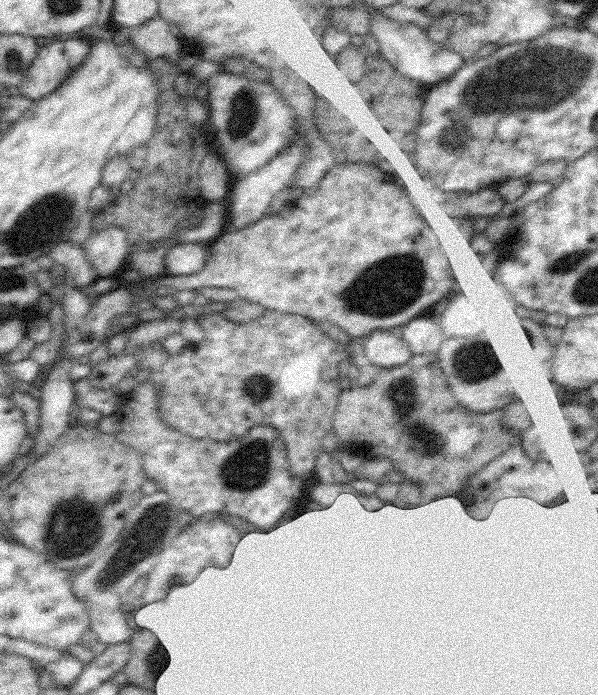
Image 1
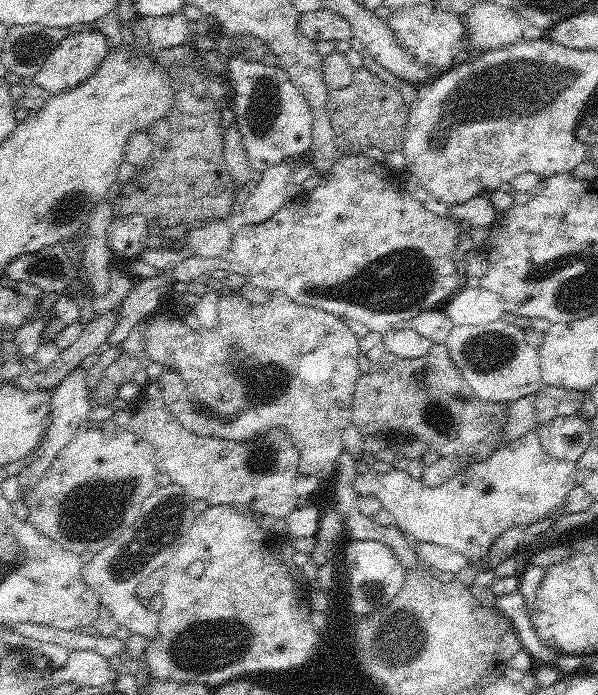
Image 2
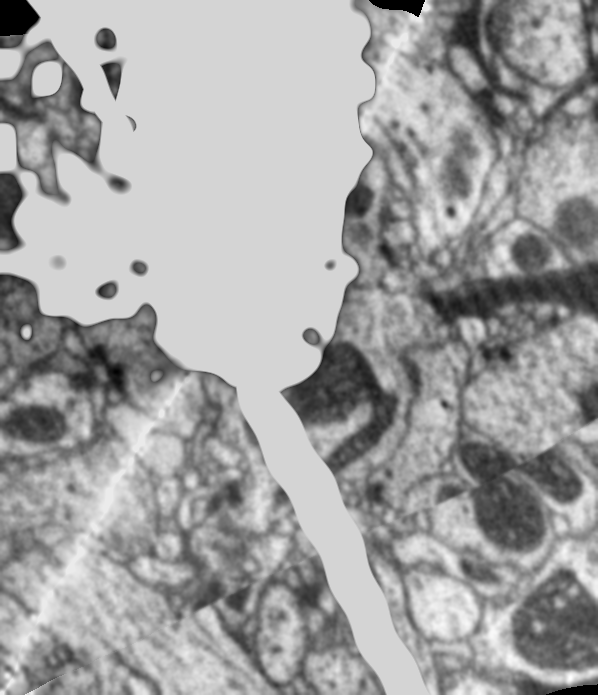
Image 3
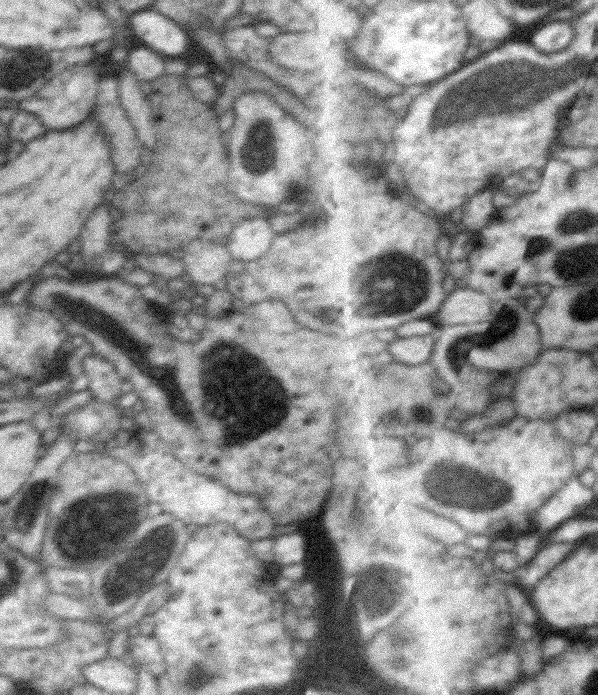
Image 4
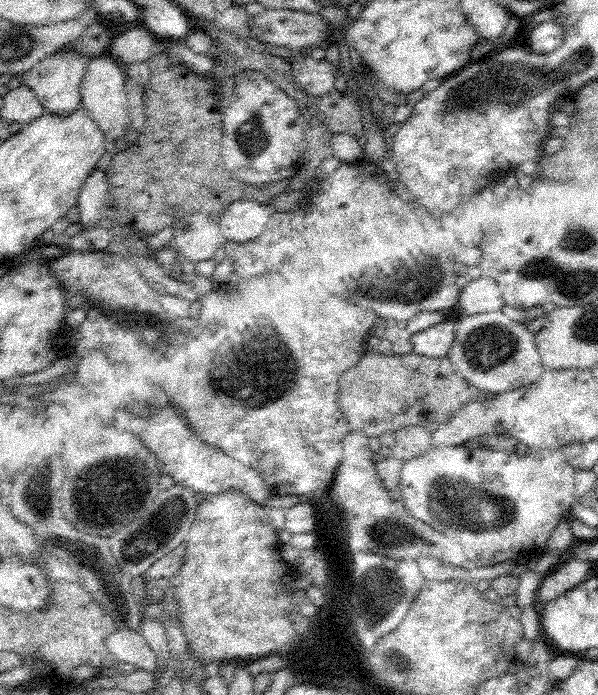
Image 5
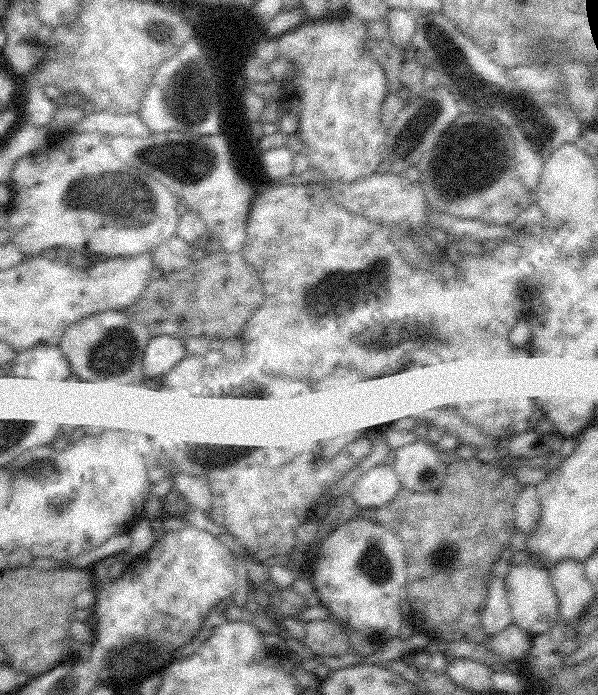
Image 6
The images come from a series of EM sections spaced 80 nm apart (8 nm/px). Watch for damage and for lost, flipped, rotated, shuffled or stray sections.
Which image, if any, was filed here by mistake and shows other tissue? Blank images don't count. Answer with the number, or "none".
none

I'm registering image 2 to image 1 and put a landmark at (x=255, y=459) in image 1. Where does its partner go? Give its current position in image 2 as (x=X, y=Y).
(x=270, y=450)

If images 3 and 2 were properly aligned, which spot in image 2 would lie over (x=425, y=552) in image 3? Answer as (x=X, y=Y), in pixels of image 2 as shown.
(x=63, y=418)

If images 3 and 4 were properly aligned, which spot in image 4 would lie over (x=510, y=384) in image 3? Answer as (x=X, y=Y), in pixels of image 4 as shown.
(x=236, y=584)

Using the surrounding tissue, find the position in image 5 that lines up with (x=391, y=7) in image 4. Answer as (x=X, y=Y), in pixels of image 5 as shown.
(x=390, y=6)

